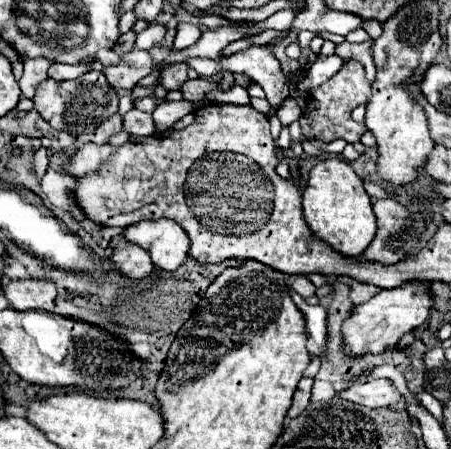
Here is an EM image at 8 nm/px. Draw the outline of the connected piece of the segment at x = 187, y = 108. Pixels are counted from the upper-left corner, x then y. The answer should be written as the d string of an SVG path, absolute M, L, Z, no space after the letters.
M167 102L167 104L159 104L157 110L153 112L155 134L159 134L159 136L165 136L163 132L171 134L175 130L175 122L181 120L189 112L193 112L193 104L187 104L187 102Z

